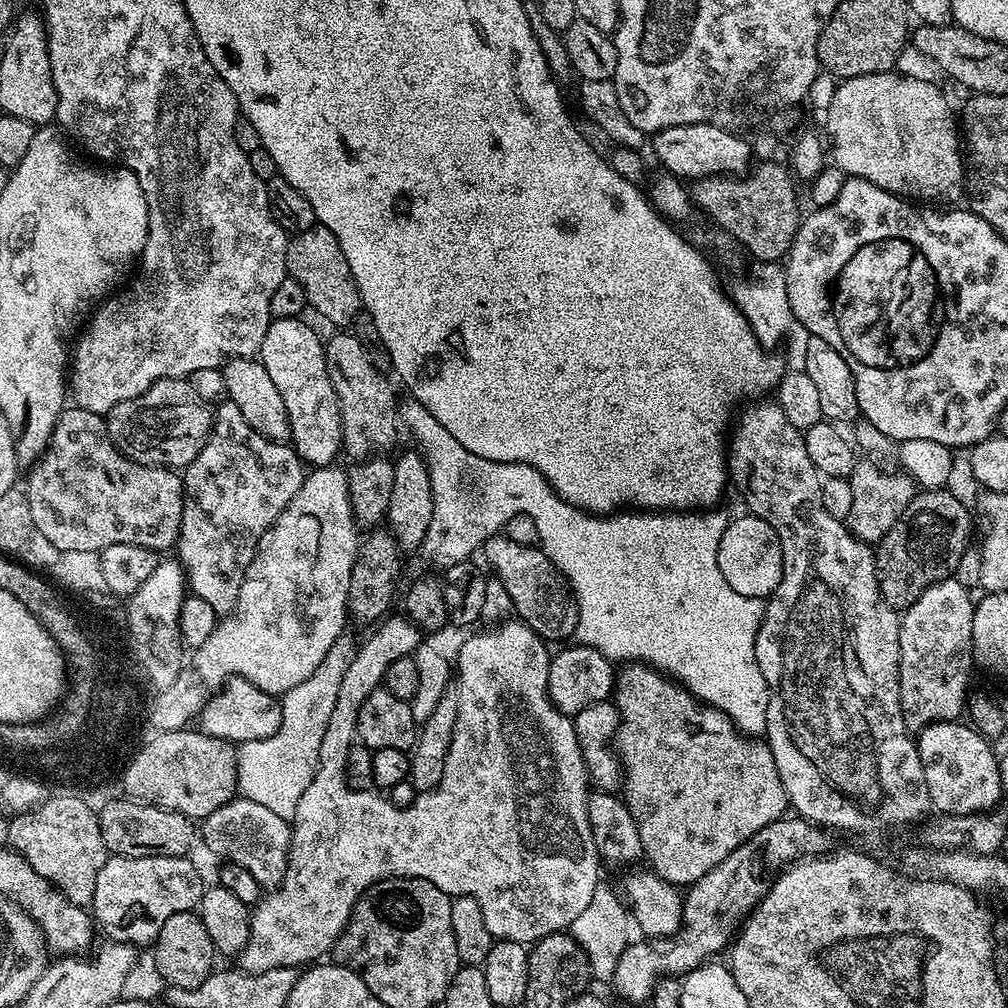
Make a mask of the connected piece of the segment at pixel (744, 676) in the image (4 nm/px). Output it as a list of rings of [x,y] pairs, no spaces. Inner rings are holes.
[[[405,399],[398,408],[398,416],[404,424],[420,439],[418,451],[424,457],[428,473],[430,474],[430,490],[434,494],[434,518],[430,518],[430,530],[426,530],[426,538],[422,545],[422,553],[432,564],[443,565],[445,562],[464,562],[469,559],[472,551],[479,549],[489,536],[497,535],[501,531],[503,524],[508,524],[512,520],[512,512],[521,512],[524,516],[529,516],[536,523],[536,528],[544,532],[542,547],[550,558],[550,562],[558,571],[563,574],[568,581],[569,588],[576,598],[576,609],[578,610],[578,622],[576,623],[575,639],[588,648],[598,648],[609,660],[613,662],[639,662],[641,664],[651,664],[653,668],[659,668],[661,672],[672,677],[673,680],[684,685],[697,700],[712,705],[713,708],[720,708],[726,715],[736,723],[739,731],[753,737],[759,737],[764,732],[766,726],[766,714],[768,713],[768,698],[770,689],[766,678],[762,678],[762,670],[756,661],[754,654],[754,642],[760,629],[760,620],[764,617],[766,607],[763,599],[746,594],[738,594],[738,590],[730,587],[730,582],[722,578],[722,570],[718,570],[718,542],[726,530],[730,516],[729,513],[716,512],[720,510],[669,510],[667,512],[657,512],[655,510],[620,510],[615,514],[600,515],[591,512],[584,512],[580,508],[575,508],[573,504],[568,504],[561,498],[553,488],[548,485],[548,480],[541,472],[534,470],[525,464],[507,464],[506,462],[494,462],[486,458],[478,458],[478,454],[470,454],[462,442],[454,439],[454,434],[438,422],[422,405],[414,399]]]

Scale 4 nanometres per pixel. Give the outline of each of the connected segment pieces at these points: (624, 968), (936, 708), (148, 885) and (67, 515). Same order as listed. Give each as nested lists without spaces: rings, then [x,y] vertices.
[[[683,904],[683,928],[666,941],[666,953],[641,940],[633,941],[621,954],[611,979],[619,996],[636,1004],[647,1003],[662,976],[684,976],[707,963],[712,956],[725,951],[729,945],[724,941],[724,912],[700,912],[700,916],[692,916],[692,908]]]
[[[948,577],[935,583],[934,586],[928,587],[918,598],[914,606],[905,609],[901,615],[899,628],[899,702],[903,710],[903,720],[907,724],[907,728],[911,732],[919,732],[927,728],[931,724],[947,723],[959,719],[961,714],[965,711],[967,705],[967,698],[970,694],[970,682],[972,680],[972,668],[974,669],[973,652],[972,652],[972,622],[974,612],[973,599],[970,600],[971,594],[969,589],[955,577]]]
[[[109,855],[100,865],[94,892],[90,899],[90,912],[95,923],[105,932],[109,941],[118,944],[155,945],[163,923],[176,912],[190,912],[199,905],[206,884],[200,881],[200,872],[191,864],[191,859],[182,856],[113,856]]]
[[[75,406],[65,407],[61,412],[58,422],[52,431],[52,437],[48,439],[48,448],[39,460],[32,465],[27,473],[28,484],[26,491],[30,502],[30,514],[34,518],[34,532],[42,535],[50,542],[51,546],[57,548],[59,552],[80,550],[90,551],[99,554],[106,546],[118,546],[119,544],[129,544],[130,546],[142,546],[146,550],[157,554],[164,554],[167,550],[175,549],[176,540],[180,536],[182,526],[182,506],[184,505],[184,481],[179,471],[159,464],[137,464],[129,456],[124,456],[112,444],[112,439],[108,436],[108,426],[105,417],[98,412],[82,410]]]

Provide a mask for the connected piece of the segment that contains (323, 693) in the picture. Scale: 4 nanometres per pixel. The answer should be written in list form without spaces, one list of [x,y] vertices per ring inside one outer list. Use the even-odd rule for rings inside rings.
[[[340,635],[314,674],[283,694],[280,700],[282,726],[278,726],[270,738],[243,741],[236,753],[236,786],[239,795],[274,810],[274,814],[284,820],[291,821],[295,816],[298,798],[306,794],[306,786],[310,786],[320,765],[322,734],[326,734],[326,722],[330,722],[334,702],[338,702],[342,674],[346,674],[346,666],[350,666],[354,655],[354,644],[347,638],[347,635]]]

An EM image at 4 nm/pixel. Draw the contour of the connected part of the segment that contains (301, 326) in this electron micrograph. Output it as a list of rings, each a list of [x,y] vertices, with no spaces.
[[[273,319],[266,330],[266,338],[262,338],[262,346],[258,353],[260,363],[266,366],[266,374],[270,374],[278,394],[282,394],[282,406],[286,406],[286,418],[292,431],[290,443],[305,465],[313,469],[331,465],[342,452],[342,422],[340,421],[340,403],[338,394],[334,394],[334,386],[330,382],[328,363],[324,357],[325,341],[307,324],[307,319],[294,320]]]

